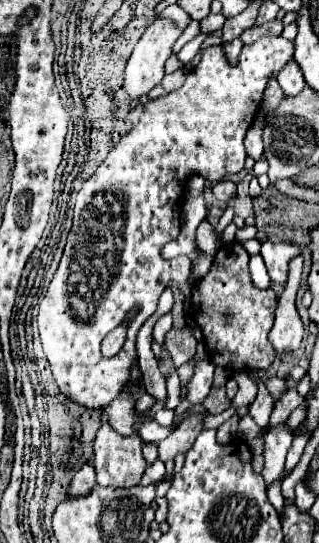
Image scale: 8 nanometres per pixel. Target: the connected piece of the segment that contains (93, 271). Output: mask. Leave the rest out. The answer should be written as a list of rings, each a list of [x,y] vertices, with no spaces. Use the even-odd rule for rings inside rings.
[[[267,36],[257,42],[243,46],[239,62],[231,64],[223,52],[223,46],[209,46],[201,54],[201,62],[187,74],[185,84],[171,94],[157,100],[149,100],[143,106],[143,114],[137,126],[127,132],[121,142],[109,152],[107,160],[97,168],[97,172],[85,180],[81,192],[75,200],[75,218],[71,232],[67,236],[65,252],[59,268],[49,284],[49,290],[39,308],[39,334],[43,350],[53,370],[53,378],[59,390],[71,400],[87,408],[105,408],[119,394],[123,382],[129,378],[131,362],[137,358],[135,338],[143,322],[155,312],[157,300],[169,282],[179,286],[185,298],[191,298],[191,260],[179,256],[165,260],[161,248],[175,240],[181,232],[181,194],[183,184],[189,174],[199,174],[209,182],[217,182],[225,176],[237,174],[247,158],[243,140],[251,128],[255,114],[261,108],[263,92],[271,76],[293,60],[295,44],[283,36]],[[139,308],[139,312],[127,324],[127,340],[121,352],[113,358],[103,358],[101,340],[121,322],[127,314]]]

